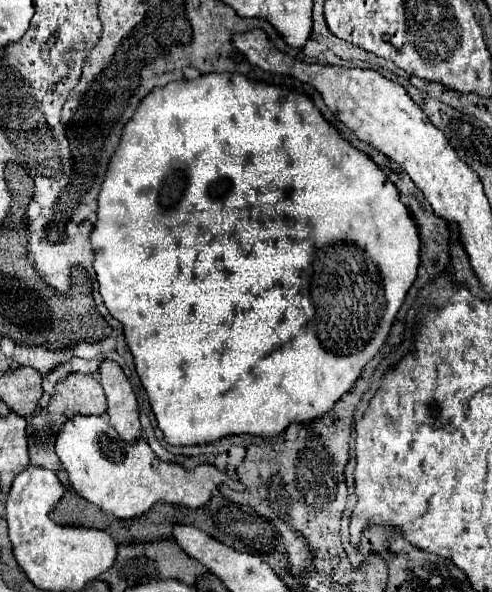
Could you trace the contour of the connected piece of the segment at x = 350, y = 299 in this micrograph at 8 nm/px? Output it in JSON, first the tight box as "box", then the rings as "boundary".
{"box":[90,73,420,445],"boundary":[[[206,73],[200,75],[198,79],[180,79],[180,81],[170,81],[164,87],[156,87],[152,89],[136,107],[132,119],[126,123],[122,135],[120,135],[120,145],[116,149],[116,153],[112,155],[112,161],[108,163],[100,193],[98,193],[98,221],[90,233],[90,243],[94,249],[94,271],[98,275],[98,283],[100,283],[100,295],[104,299],[104,305],[108,307],[110,315],[114,319],[118,319],[124,327],[124,337],[126,343],[134,355],[134,365],[136,365],[136,373],[148,393],[148,401],[150,407],[156,415],[158,427],[164,433],[166,443],[170,445],[196,445],[196,443],[210,443],[210,441],[218,441],[224,435],[240,435],[240,433],[250,433],[250,435],[260,435],[260,437],[272,437],[282,433],[292,421],[308,421],[308,419],[316,419],[322,413],[330,411],[330,407],[346,393],[350,391],[350,387],[354,385],[354,381],[360,377],[364,365],[378,353],[378,349],[384,345],[388,331],[392,327],[392,321],[400,309],[400,305],[404,303],[404,297],[410,289],[410,285],[416,279],[416,271],[420,265],[420,237],[418,237],[418,229],[406,209],[406,205],[400,201],[398,197],[398,189],[396,185],[386,177],[386,173],[362,151],[358,151],[352,143],[348,143],[334,125],[330,125],[324,115],[318,111],[318,107],[312,103],[310,95],[300,93],[300,91],[292,91],[286,87],[276,87],[264,81],[252,81],[242,73]]]}

